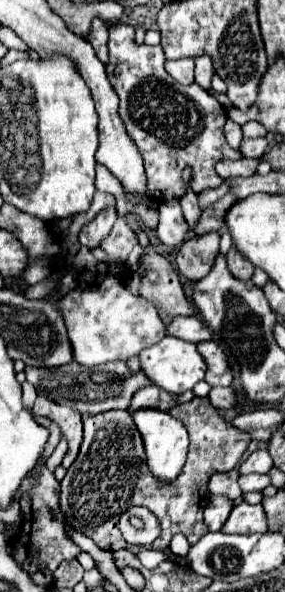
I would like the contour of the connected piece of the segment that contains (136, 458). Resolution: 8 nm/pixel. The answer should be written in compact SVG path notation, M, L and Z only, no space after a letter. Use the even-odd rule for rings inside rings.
M194 397L184 405L190 407L186 409L186 417L182 417L182 423L186 423L186 429L190 433L188 461L186 467L182 469L182 475L178 475L178 479L170 485L154 481L150 471L146 471L144 445L138 435L138 429L134 427L132 417L126 415L126 411L82 415L82 421L86 425L84 441L76 461L66 471L64 485L60 487L60 507L66 515L68 525L74 531L90 537L98 547L106 551L126 549L118 529L118 515L124 513L128 505L144 505L158 517L162 525L162 533L152 543L152 549L166 549L176 533L184 533L190 545L198 543L198 539L202 539L208 533L204 523L204 507L210 497L206 487L208 479L212 477L212 473L230 471L240 463L242 453L250 443L250 435L238 431L230 421L218 415L218 411L210 405L206 397ZM128 483L130 483L128 501L120 497L108 499L108 491L112 487L120 489Z

